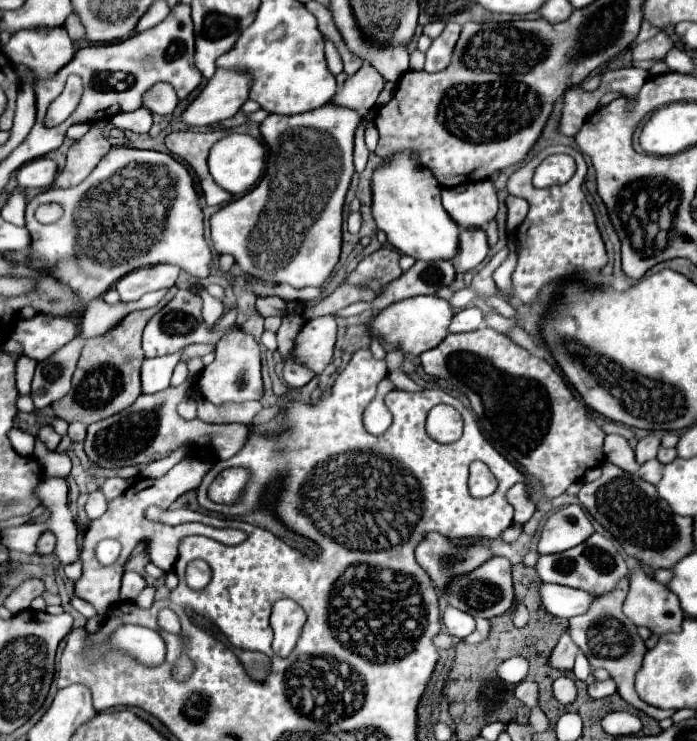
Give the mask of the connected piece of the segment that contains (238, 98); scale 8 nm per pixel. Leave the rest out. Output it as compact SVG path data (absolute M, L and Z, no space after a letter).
M216 69L214 77L204 85L198 97L182 111L180 121L190 127L208 127L230 119L248 99L250 79L234 71Z

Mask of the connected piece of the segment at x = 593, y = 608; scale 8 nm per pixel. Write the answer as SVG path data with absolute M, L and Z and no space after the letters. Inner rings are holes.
M628 577L620 579L618 585L616 585L616 589L612 589L612 591L600 595L598 599L594 599L592 605L590 605L590 609L584 615L572 617L568 621L568 631L570 631L572 641L588 657L590 665L592 667L602 667L602 669L606 669L610 673L610 677L614 679L614 683L618 687L618 695L628 705L644 711L648 717L652 717L656 721L662 721L666 717L672 717L674 711L664 711L664 709L650 707L634 691L634 675L636 675L638 667L642 665L646 647L644 647L644 641L640 639L634 623L622 613L622 603L624 603L626 595L628 595Z

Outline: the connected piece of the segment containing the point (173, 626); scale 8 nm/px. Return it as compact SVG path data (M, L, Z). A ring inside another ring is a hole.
M165 608L159 613L158 624L160 629L165 631L180 634L181 633L181 624L177 615L170 609Z

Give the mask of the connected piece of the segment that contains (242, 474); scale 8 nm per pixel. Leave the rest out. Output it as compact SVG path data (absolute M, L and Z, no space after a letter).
M232 467L224 469L222 475L218 475L208 489L209 498L215 503L224 504L235 503L242 497L242 489L248 481L248 471L242 467Z

